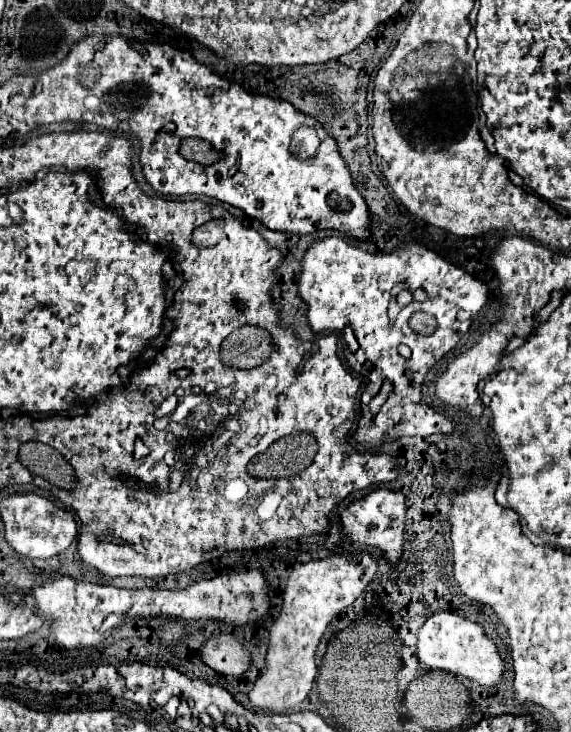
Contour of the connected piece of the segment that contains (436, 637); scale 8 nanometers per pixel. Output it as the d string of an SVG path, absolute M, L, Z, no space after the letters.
M435 613L425 621L417 637L419 637L417 659L429 665L431 669L443 669L453 675L479 681L479 685L487 689L497 687L497 683L501 681L501 675L505 671L503 659L499 657L495 643L485 635L479 623L473 623L455 613Z

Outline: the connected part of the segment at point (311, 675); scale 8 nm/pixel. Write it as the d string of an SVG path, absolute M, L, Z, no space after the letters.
M367 551L329 555L327 559L293 567L282 593L282 611L269 631L267 671L259 675L255 687L249 693L253 707L281 713L299 705L309 695L317 675L317 665L313 659L325 627L333 617L349 607L363 593L363 589L367 589L367 585L377 575L377 567L377 559Z

